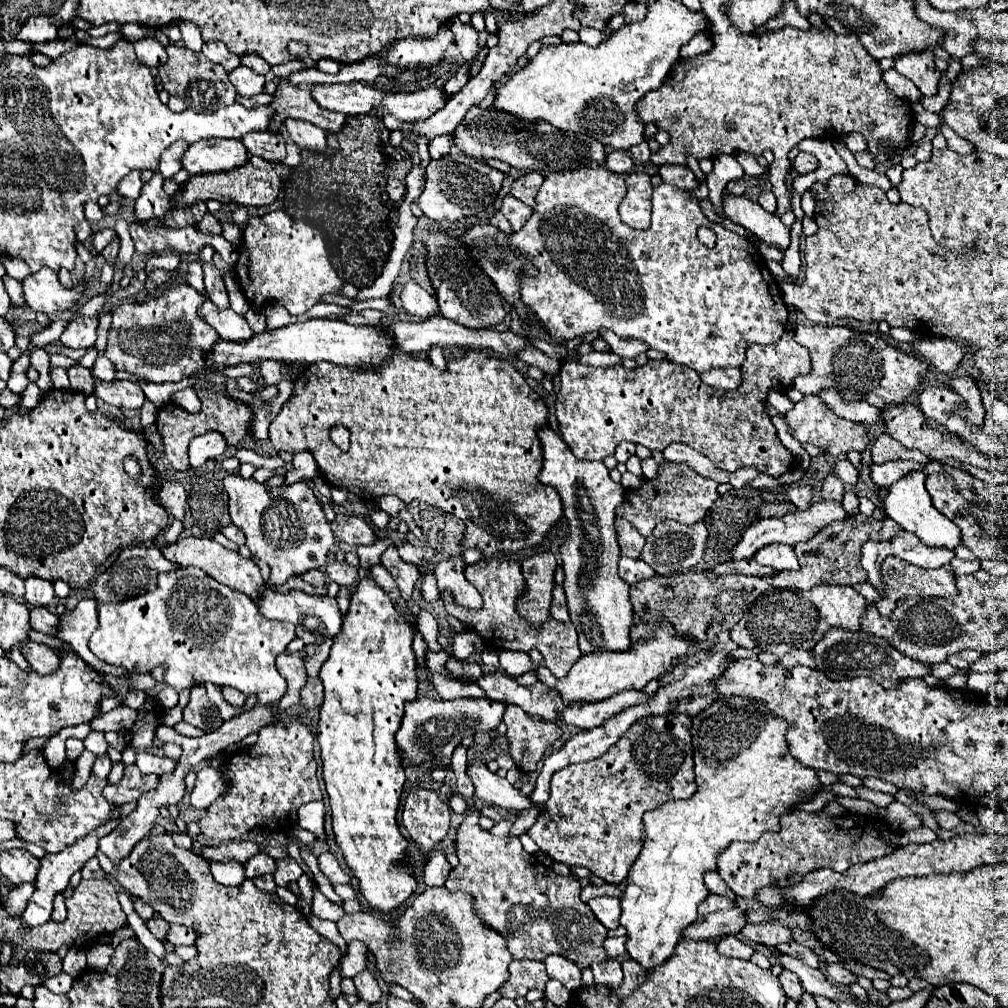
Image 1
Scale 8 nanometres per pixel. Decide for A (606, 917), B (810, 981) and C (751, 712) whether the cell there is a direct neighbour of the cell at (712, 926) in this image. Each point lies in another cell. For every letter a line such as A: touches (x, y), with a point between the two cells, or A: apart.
A: apart
B: apart
C: touches (686, 928)

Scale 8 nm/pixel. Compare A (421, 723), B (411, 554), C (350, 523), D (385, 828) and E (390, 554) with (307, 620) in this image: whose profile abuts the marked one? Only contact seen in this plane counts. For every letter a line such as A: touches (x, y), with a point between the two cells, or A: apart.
A: apart
B: apart
C: apart
D: touches (341, 628)
E: apart

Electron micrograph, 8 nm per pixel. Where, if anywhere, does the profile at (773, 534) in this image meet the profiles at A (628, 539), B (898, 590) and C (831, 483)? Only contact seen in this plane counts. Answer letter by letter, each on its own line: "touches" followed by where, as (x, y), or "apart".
A: apart
B: apart
C: touches (831, 499)

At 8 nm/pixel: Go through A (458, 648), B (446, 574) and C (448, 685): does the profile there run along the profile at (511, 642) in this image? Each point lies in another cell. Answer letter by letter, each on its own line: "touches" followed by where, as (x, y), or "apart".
A: touches (476, 632)
B: touches (473, 586)
C: apart

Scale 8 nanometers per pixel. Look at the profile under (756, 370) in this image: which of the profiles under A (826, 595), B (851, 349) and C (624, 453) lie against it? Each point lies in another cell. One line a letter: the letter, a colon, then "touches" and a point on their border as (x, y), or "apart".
A: apart
B: touches (808, 353)
C: touches (622, 442)

